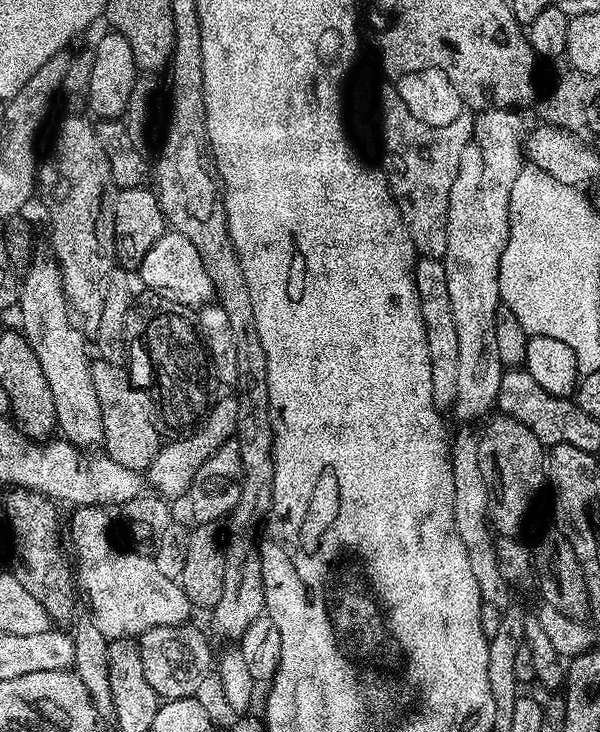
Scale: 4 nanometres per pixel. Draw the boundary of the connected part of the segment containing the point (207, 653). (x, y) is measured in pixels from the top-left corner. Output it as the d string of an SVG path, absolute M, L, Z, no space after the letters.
M191 623L178 626L158 626L146 630L138 638L142 654L142 670L146 673L146 682L154 686L161 701L186 700L197 695L196 692L208 680L208 675L214 672L214 652L208 645L208 640L192 628Z

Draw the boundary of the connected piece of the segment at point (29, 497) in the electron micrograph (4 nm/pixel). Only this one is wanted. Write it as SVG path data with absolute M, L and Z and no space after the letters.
M13 487L9 492L12 493L4 500L4 516L8 519L9 530L12 531L12 565L10 565L12 576L18 578L22 586L26 586L27 592L37 602L46 606L46 614L50 614L53 625L71 625L78 616L76 613L78 588L65 545L64 548L60 545L62 520L60 524L60 516L56 513L57 501L29 488Z

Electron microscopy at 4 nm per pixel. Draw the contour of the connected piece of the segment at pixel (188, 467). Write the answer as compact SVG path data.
M228 394L217 404L215 401L211 405L207 420L196 431L191 432L189 436L172 438L161 443L160 449L151 457L152 465L148 468L148 476L146 472L147 483L148 480L152 483L151 491L165 498L187 497L188 488L194 482L194 474L198 474L198 466L202 466L202 462L206 462L206 458L210 458L210 454L218 450L218 446L222 446L227 440L235 437L237 426L238 402L235 395Z

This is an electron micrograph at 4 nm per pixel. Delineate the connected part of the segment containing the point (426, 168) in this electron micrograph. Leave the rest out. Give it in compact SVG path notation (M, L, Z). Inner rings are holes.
M404 108L400 112L383 112L378 116L378 128L388 128L388 132L378 132L378 140L380 144L388 140L388 148L382 152L382 159L388 163L386 179L390 194L396 199L397 209L404 218L404 227L412 235L420 256L441 259L446 254L450 186L454 186L462 150L468 145L469 125L457 122L435 129L434 126L418 122Z

